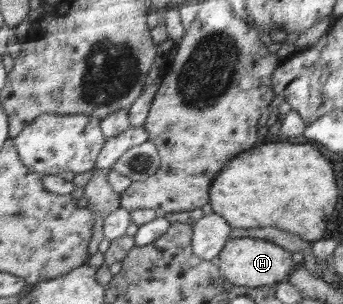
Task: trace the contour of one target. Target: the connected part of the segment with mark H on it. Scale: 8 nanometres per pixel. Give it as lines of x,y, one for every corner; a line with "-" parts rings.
236,238
226,242
215,264
223,271
224,279
233,285
258,287
286,281
297,261
298,257
294,253
271,241
260,238

